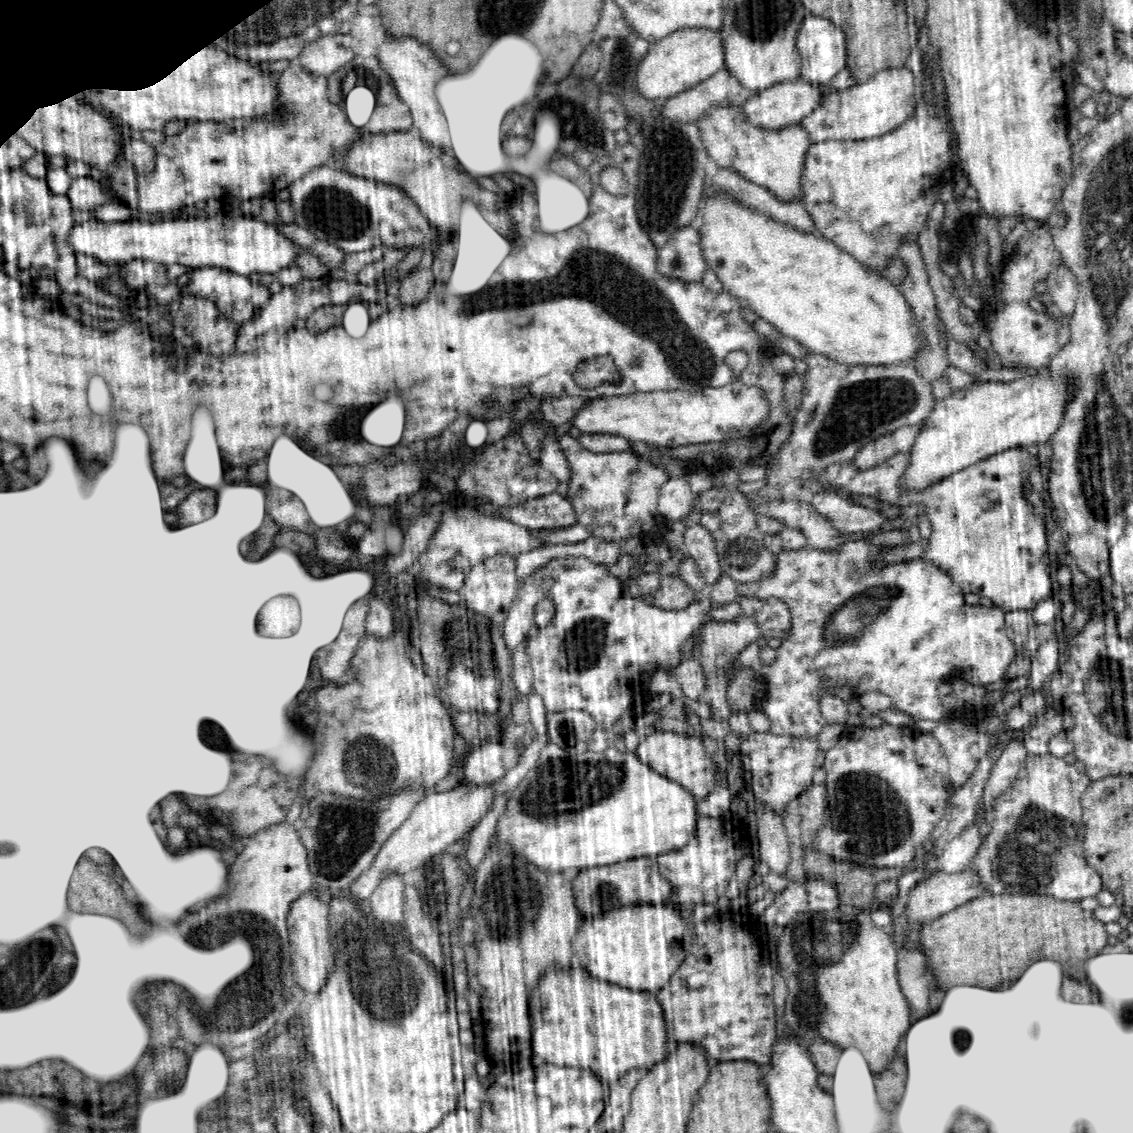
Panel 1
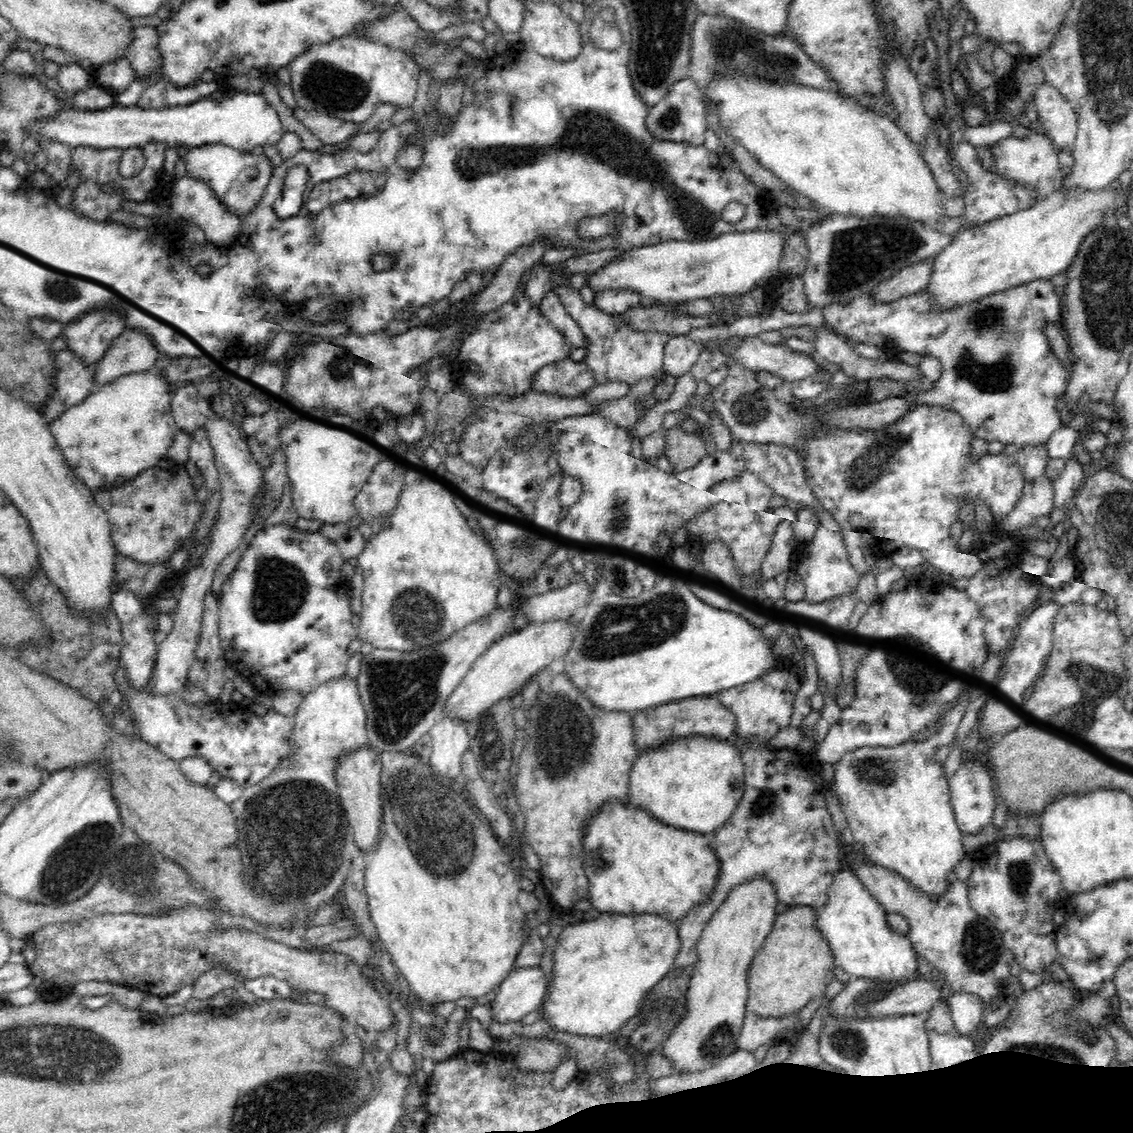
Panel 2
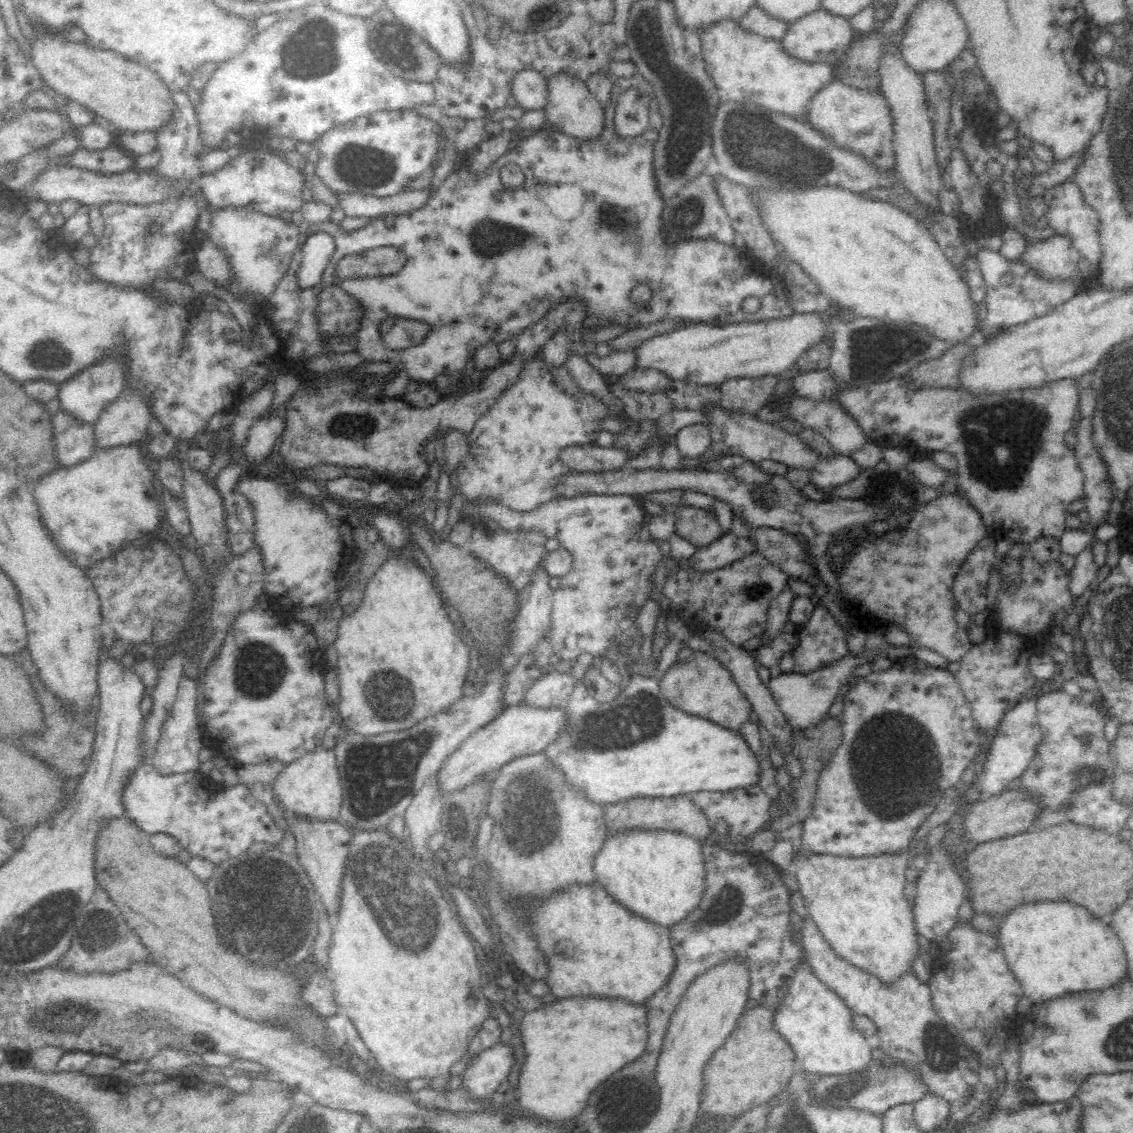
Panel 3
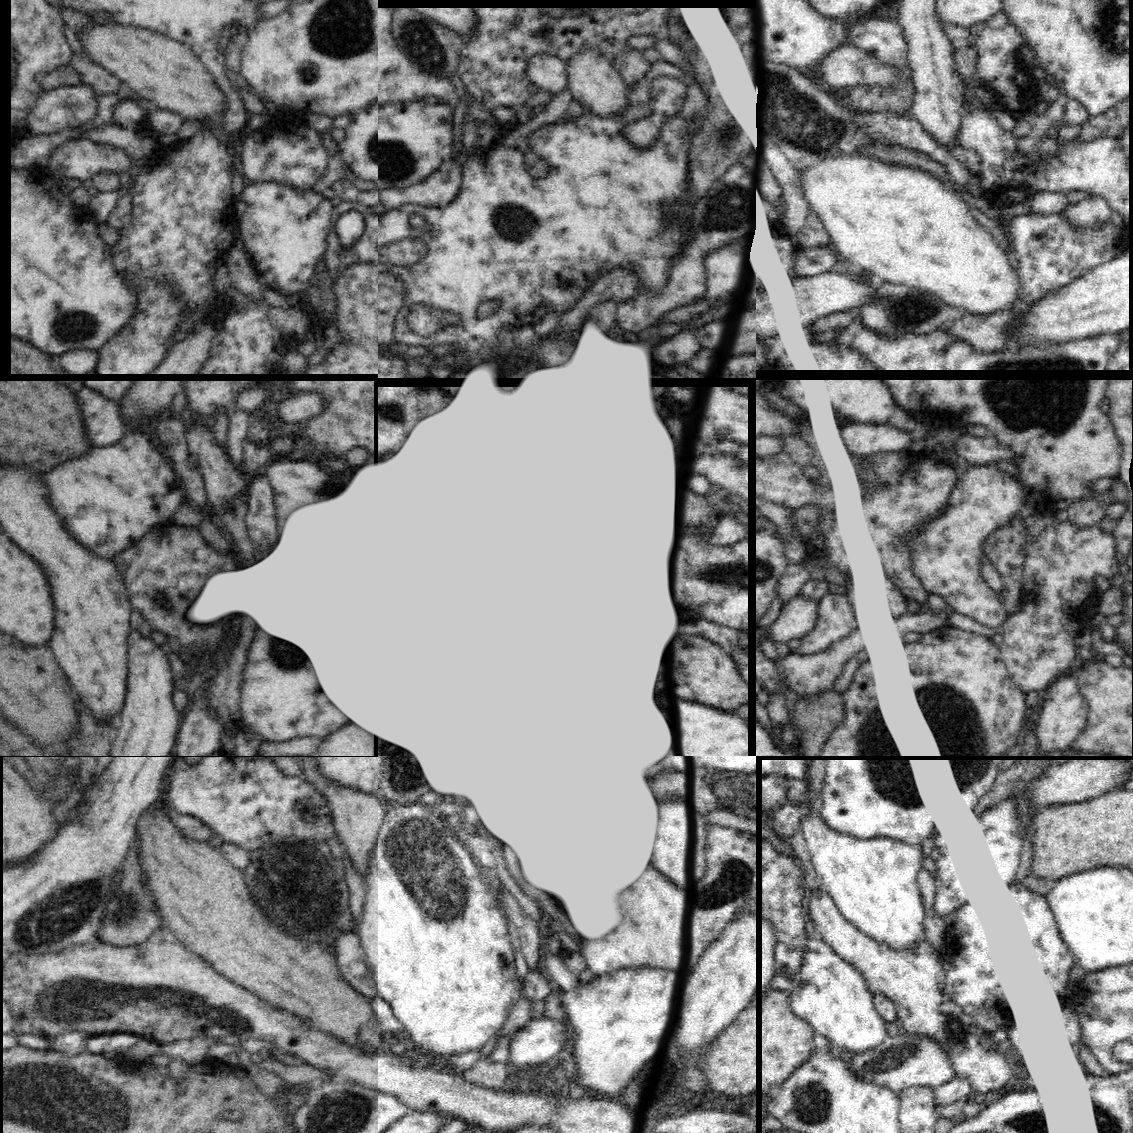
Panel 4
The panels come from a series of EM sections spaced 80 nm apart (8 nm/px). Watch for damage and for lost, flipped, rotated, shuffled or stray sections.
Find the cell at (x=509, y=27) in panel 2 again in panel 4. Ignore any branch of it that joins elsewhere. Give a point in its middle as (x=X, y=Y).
(x=549, y=73)

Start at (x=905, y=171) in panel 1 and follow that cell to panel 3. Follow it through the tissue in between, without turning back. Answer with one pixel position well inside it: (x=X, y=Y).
(x=858, y=121)

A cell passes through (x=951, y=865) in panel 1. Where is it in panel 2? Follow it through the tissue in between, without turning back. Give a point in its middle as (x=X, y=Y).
(x=1034, y=641)

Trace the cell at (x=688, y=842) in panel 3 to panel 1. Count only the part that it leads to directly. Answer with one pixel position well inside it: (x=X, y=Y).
(x=638, y=948)

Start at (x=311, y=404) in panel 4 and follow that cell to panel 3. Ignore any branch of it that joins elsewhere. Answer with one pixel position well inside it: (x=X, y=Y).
(x=266, y=432)

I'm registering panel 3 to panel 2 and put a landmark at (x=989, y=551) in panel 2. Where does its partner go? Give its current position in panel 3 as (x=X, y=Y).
(x=998, y=647)

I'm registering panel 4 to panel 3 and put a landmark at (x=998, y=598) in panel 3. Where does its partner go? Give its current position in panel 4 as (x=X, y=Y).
(x=1037, y=571)

